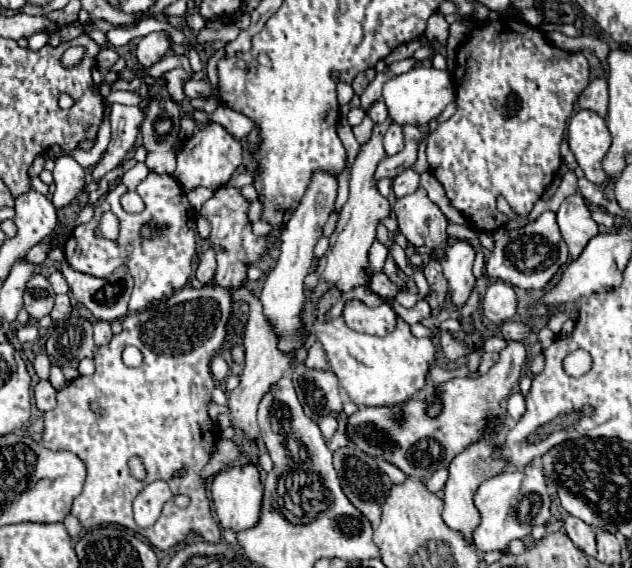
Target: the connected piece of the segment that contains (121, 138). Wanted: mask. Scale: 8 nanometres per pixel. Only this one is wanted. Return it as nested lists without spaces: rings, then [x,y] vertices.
[[[113,104],[111,108],[111,140],[101,156],[101,160],[93,166],[93,178],[99,182],[107,172],[121,166],[129,148],[137,140],[137,128],[143,122],[143,108]]]

